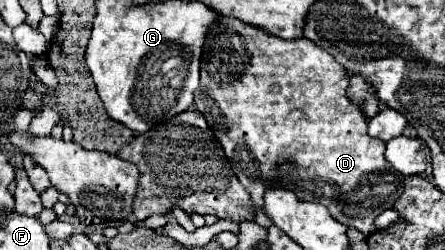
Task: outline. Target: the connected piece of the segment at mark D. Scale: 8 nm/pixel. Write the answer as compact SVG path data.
M219 16L207 30L203 54L201 54L201 86L195 92L195 108L205 116L209 128L219 140L235 176L249 190L251 200L257 208L263 206L263 194L273 184L277 166L285 162L295 164L293 180L291 174L279 184L287 186L303 202L319 202L329 214L355 228L363 234L375 232L373 220L393 208L403 192L403 176L395 172L383 152L385 142L367 136L367 120L351 100L347 100L345 90L349 76L343 74L335 58L319 48L317 44L297 38L283 40L267 36L259 28L251 28L235 18Z

